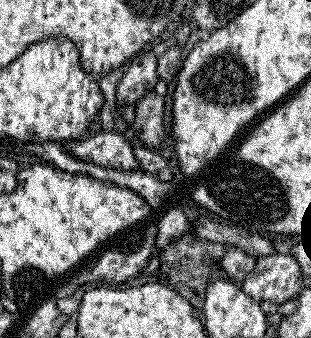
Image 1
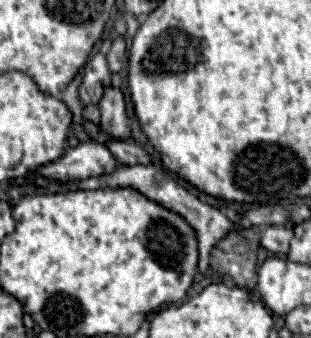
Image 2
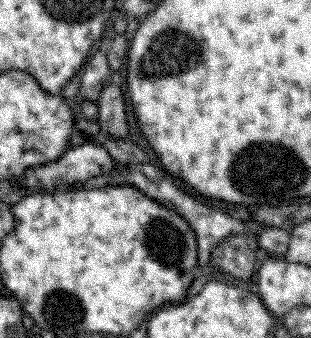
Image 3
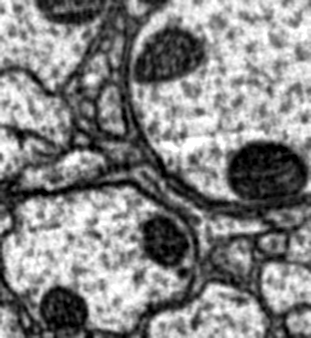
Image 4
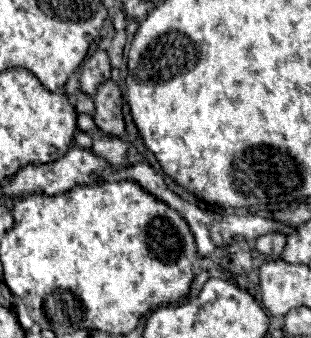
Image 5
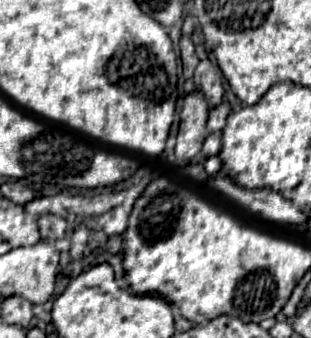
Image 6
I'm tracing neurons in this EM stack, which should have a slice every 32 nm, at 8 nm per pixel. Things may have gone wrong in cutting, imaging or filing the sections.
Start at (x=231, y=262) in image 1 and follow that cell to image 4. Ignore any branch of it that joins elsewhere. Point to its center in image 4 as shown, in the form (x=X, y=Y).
(x=274, y=243)

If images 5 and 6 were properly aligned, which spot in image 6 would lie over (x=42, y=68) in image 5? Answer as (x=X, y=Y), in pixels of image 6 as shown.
(x=260, y=82)

